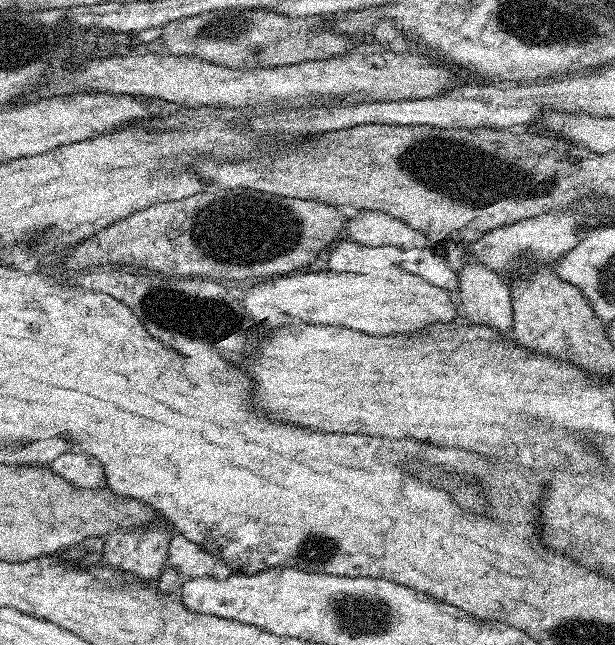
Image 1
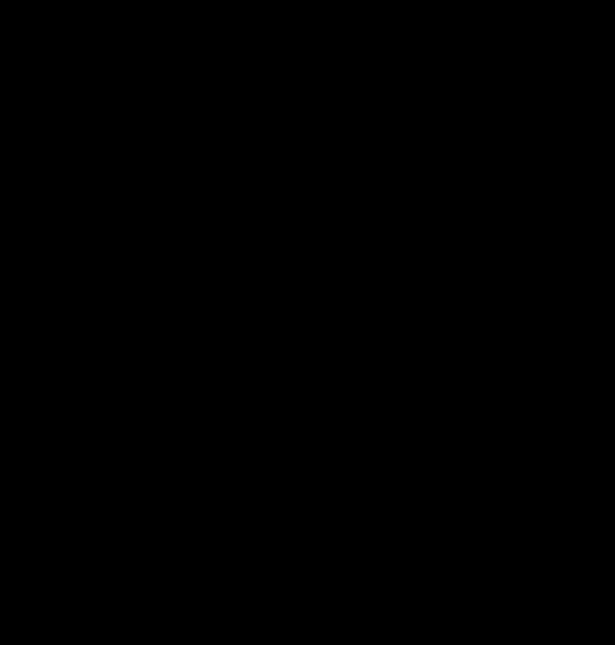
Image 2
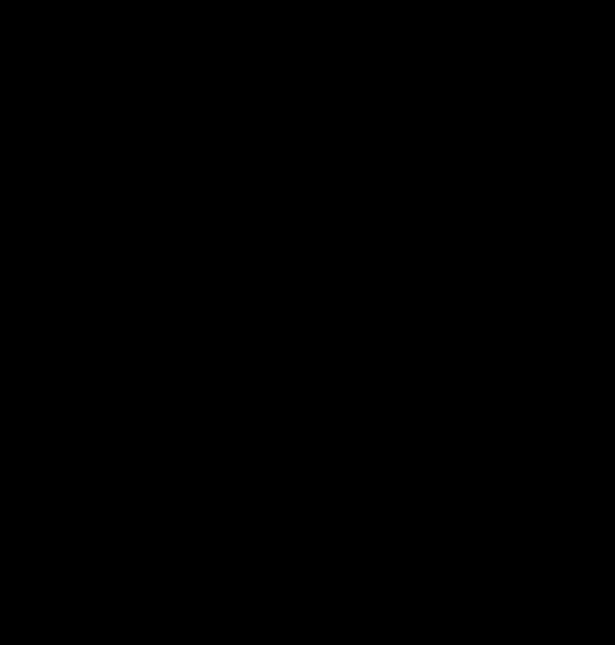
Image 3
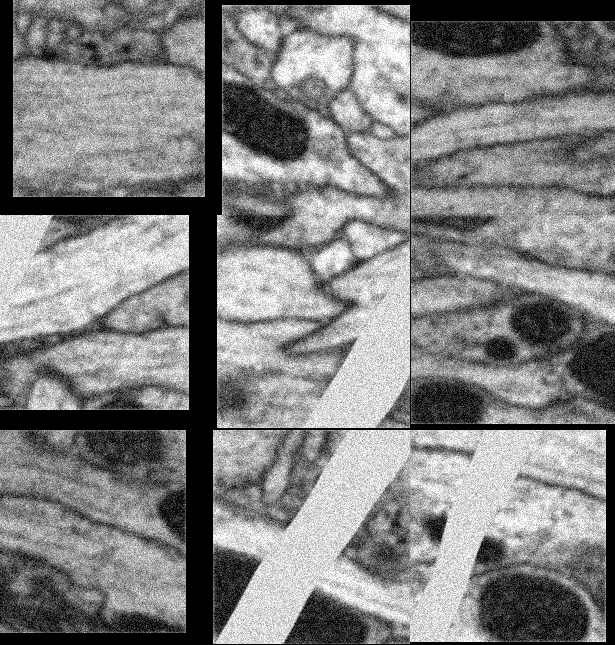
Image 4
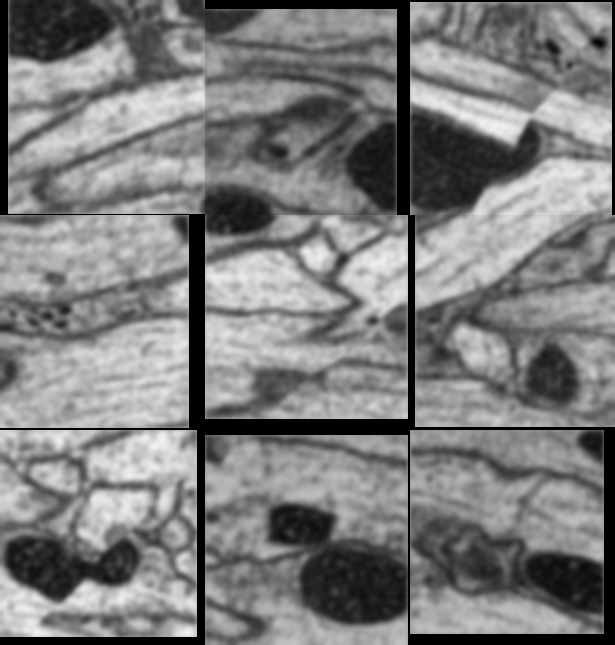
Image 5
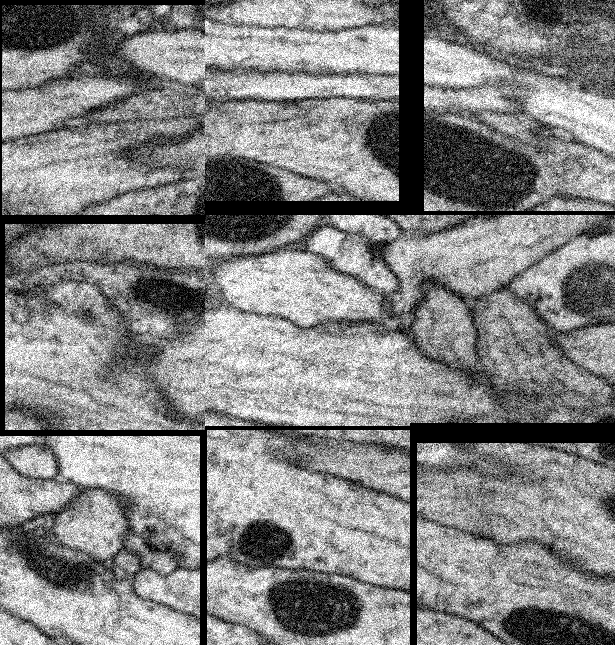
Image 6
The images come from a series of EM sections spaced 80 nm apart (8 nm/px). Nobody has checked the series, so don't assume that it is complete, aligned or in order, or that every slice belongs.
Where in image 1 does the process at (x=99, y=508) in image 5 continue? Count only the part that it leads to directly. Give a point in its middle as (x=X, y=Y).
(x=145, y=553)

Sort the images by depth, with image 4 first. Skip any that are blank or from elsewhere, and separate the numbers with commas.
4, 5, 6, 1

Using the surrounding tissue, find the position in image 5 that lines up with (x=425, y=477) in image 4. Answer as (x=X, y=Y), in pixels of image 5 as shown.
(x=276, y=468)

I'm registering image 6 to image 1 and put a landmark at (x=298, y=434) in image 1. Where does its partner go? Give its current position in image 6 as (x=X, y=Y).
(x=235, y=418)

